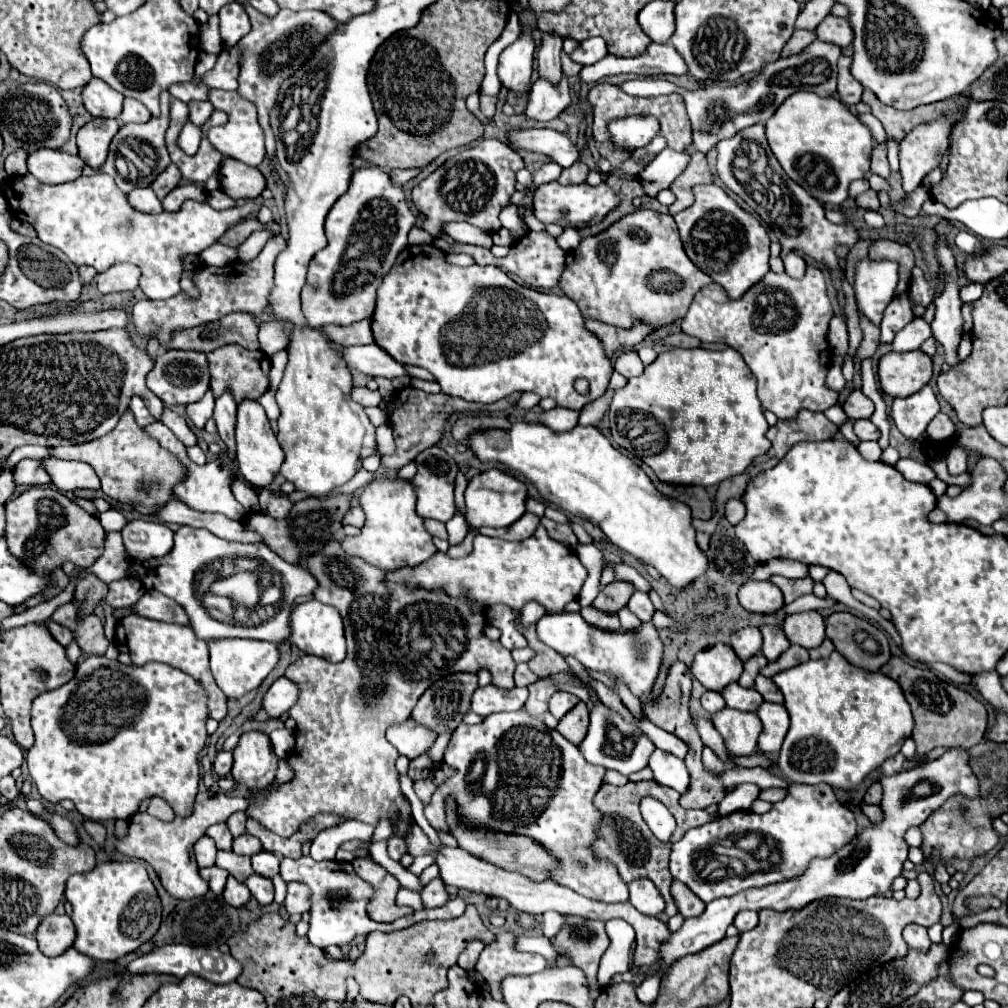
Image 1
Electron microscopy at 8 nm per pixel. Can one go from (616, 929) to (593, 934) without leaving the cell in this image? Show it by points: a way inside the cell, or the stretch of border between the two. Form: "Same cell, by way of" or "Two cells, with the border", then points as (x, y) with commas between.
Two cells, with the border (602, 988), (598, 984), (598, 970), (603, 954), (610, 947), (610, 939), (605, 931), (605, 921)

